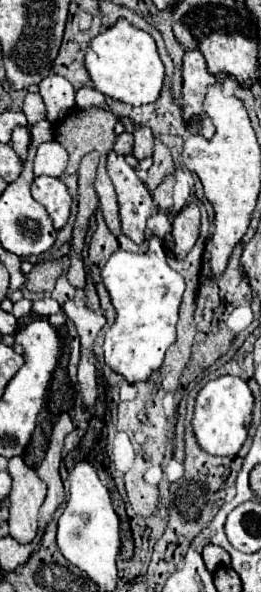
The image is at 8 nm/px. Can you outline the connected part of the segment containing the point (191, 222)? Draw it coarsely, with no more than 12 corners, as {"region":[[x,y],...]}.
{"region":[[199,207],[173,219],[173,253],[185,259],[199,237]]}

